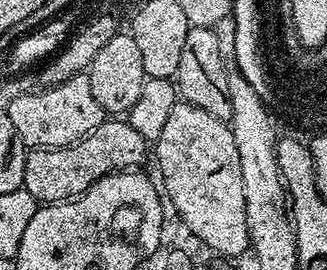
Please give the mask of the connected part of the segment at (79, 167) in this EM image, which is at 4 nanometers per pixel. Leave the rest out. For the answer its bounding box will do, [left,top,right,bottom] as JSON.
[24,117,150,204]

